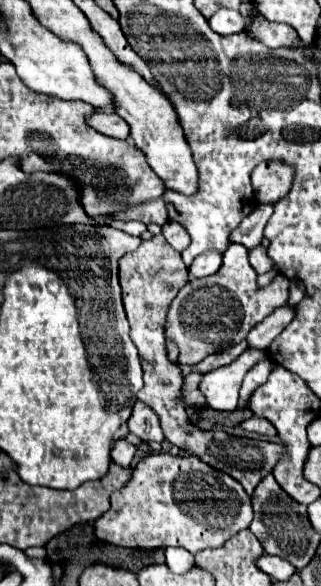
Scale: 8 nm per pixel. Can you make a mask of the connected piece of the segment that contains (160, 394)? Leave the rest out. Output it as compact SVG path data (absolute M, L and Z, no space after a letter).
M162 236L152 238L152 242L142 242L136 252L130 252L124 258L120 258L118 280L122 286L124 310L132 328L130 338L138 348L144 370L144 388L138 392L138 398L160 416L166 440L170 440L178 448L194 452L216 470L232 474L232 478L236 478L244 486L244 490L252 494L258 482L274 470L276 462L282 460L284 446L252 438L238 438L220 430L202 432L188 422L186 410L184 406L180 406L182 372L180 366L168 358L164 348L164 324L168 308L176 298L178 290L188 282L188 268L184 266L180 252L176 252Z

